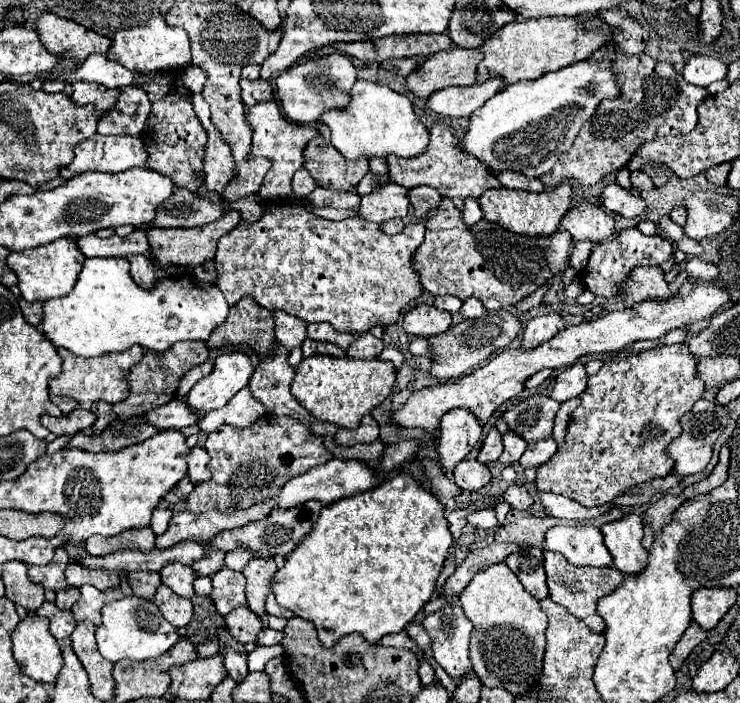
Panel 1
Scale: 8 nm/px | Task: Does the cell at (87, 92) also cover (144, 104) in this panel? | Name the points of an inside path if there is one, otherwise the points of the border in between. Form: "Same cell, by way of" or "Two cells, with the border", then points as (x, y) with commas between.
Two cells, with the border (99, 120), (102, 119), (102, 117), (106, 113), (112, 111), (112, 109), (114, 109), (114, 107), (116, 106), (118, 98), (118, 89)

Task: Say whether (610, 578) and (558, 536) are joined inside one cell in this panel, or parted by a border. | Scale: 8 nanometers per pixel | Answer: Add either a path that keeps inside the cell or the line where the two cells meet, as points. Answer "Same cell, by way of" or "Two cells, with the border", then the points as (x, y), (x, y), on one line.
Two cells, with the border (543, 550), (562, 553), (562, 555), (572, 565), (592, 567), (613, 566)

